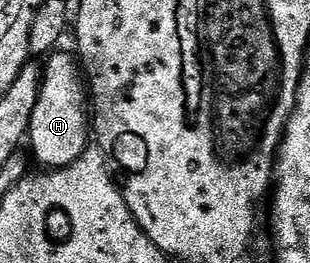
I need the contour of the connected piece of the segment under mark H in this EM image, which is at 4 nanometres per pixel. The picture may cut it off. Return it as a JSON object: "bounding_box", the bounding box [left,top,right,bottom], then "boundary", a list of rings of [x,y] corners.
{"bounding_box":[27,51,90,169],"boundary":[[[57,51],[47,57],[48,64],[43,67],[44,81],[40,84],[38,106],[34,106],[34,118],[28,127],[27,139],[32,140],[31,155],[45,169],[65,168],[82,155],[90,146],[90,108],[86,103],[86,80],[81,65],[75,55]]]}

